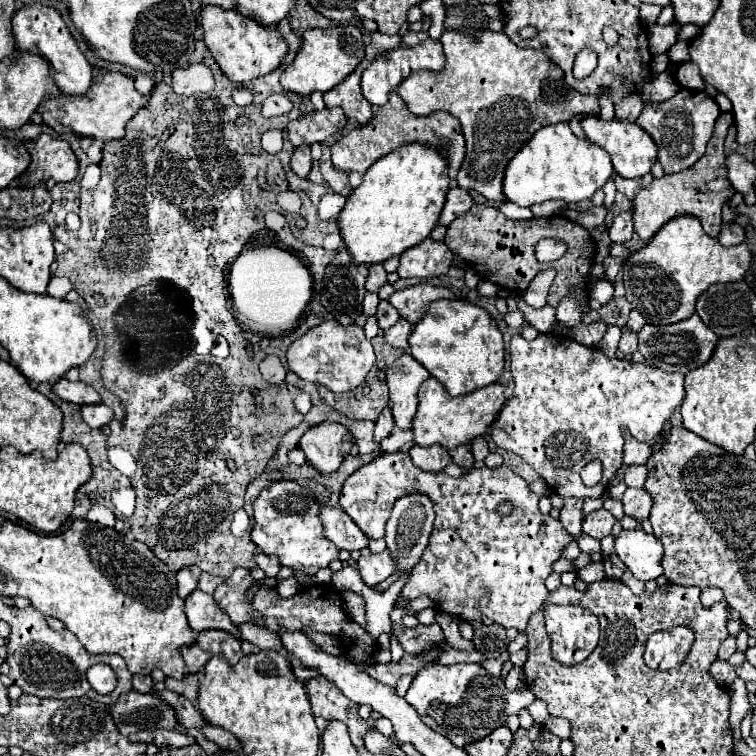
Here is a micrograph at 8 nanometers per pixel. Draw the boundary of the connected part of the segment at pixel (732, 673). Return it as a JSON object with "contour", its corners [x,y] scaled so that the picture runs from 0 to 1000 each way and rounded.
{"contour":[[[947,873],[947,876],[942,878],[942,884],[939,884],[939,892],[942,892],[952,905],[958,905],[960,910],[966,910],[966,907],[971,905],[971,899],[976,897],[971,881],[963,878],[960,873]]]}

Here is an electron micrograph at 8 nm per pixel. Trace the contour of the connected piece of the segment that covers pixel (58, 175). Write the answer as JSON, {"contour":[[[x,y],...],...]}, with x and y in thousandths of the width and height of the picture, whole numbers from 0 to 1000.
{"contour":[[[53,177],[45,188],[37,190],[40,220],[21,235],[24,246],[45,246],[48,241],[74,238],[93,241],[103,230],[103,212],[93,198],[90,188],[71,183],[66,177]]]}

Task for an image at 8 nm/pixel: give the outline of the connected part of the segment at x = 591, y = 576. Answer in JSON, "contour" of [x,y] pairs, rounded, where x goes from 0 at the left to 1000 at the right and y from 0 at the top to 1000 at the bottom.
{"contour":[[[780,743],[778,749],[767,751],[762,759],[765,759],[765,765],[772,767],[775,772],[791,770],[791,767],[799,765],[799,743]]]}

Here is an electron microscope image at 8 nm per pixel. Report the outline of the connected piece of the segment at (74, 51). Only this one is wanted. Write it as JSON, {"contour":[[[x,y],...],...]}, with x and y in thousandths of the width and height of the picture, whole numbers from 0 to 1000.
{"contour":[[[37,5],[19,16],[16,21],[16,45],[21,53],[24,66],[34,66],[42,71],[56,74],[66,87],[66,101],[71,103],[74,114],[85,124],[108,124],[114,116],[119,116],[122,108],[122,87],[101,61],[101,53],[95,50],[90,34],[79,24],[74,11],[58,8],[58,5]]]}

